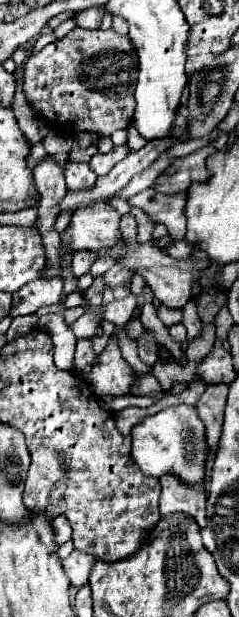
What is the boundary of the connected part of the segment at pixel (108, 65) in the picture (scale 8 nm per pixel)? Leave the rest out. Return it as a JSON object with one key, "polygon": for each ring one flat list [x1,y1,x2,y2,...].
{"polygon":[[74,28,64,38,50,42,42,52,32,54,24,66,24,94,34,110,46,116,60,132,94,132,98,136,110,136,120,128,128,128,134,114,134,84,136,84,136,54,128,36,118,36,114,30,84,30]]}

